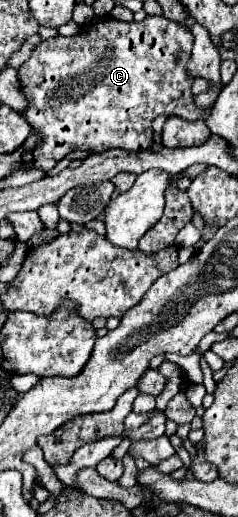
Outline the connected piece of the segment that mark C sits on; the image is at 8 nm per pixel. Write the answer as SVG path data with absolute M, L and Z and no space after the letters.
M107 16L97 26L87 26L71 38L57 36L35 46L31 58L19 68L21 86L29 98L27 122L43 136L33 150L35 166L43 172L49 172L59 160L75 150L89 154L101 154L113 148L135 154L149 150L153 144L151 122L161 114L175 114L183 120L205 120L207 114L211 114L211 106L207 110L195 110L195 96L191 92L195 78L187 74L191 48L193 38L187 26L179 26L163 16L147 16L143 22L131 24Z

